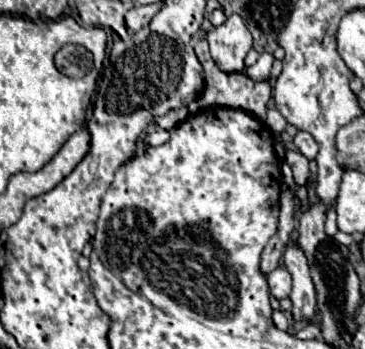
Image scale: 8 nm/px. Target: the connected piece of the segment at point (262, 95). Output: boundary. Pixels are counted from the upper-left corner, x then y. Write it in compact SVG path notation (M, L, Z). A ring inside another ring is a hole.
M201 39L195 45L199 63L205 69L205 91L203 91L203 107L211 107L211 105L221 105L221 107L233 107L233 109L245 109L247 113L255 115L257 119L265 119L267 113L267 103L271 99L271 87L267 81L253 81L249 79L245 73L225 73L221 71L215 61L209 55L209 47L207 41Z

